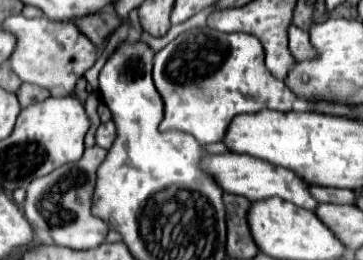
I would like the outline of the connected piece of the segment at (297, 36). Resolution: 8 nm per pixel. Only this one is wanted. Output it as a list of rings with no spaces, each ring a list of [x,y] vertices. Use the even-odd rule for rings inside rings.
[[[289,25],[287,29],[287,35],[289,35],[289,47],[291,47],[291,55],[295,59],[307,59],[307,51],[311,51],[311,45],[309,45],[309,33],[295,27],[295,25]]]

